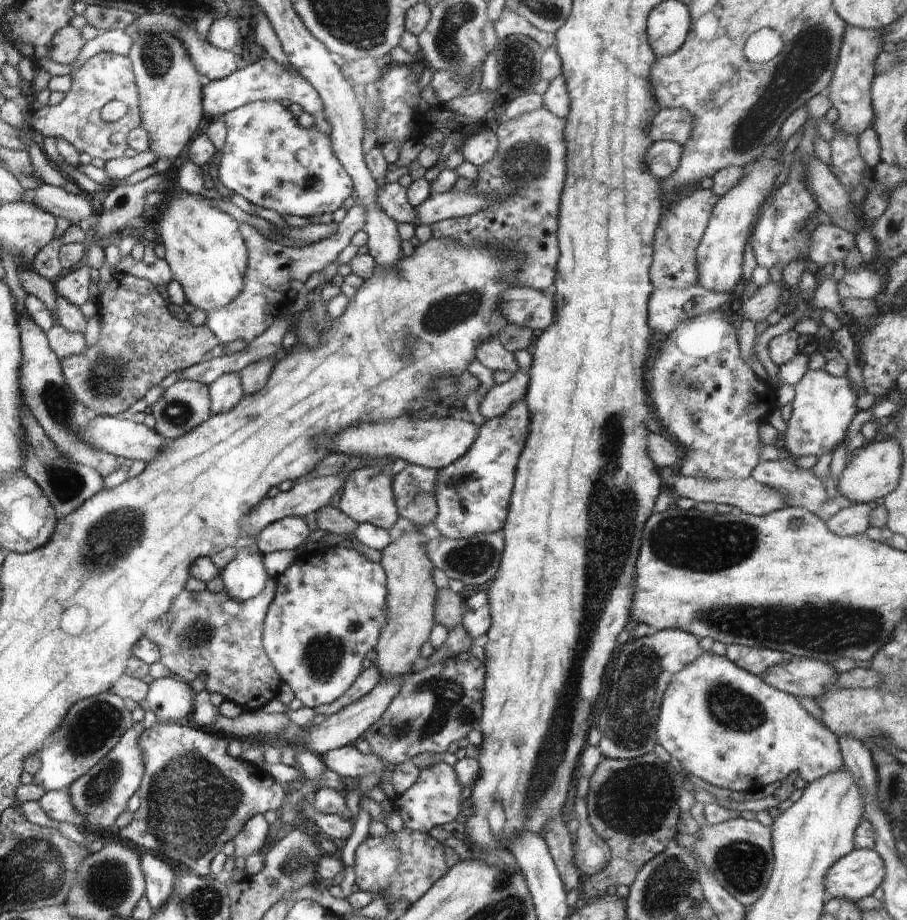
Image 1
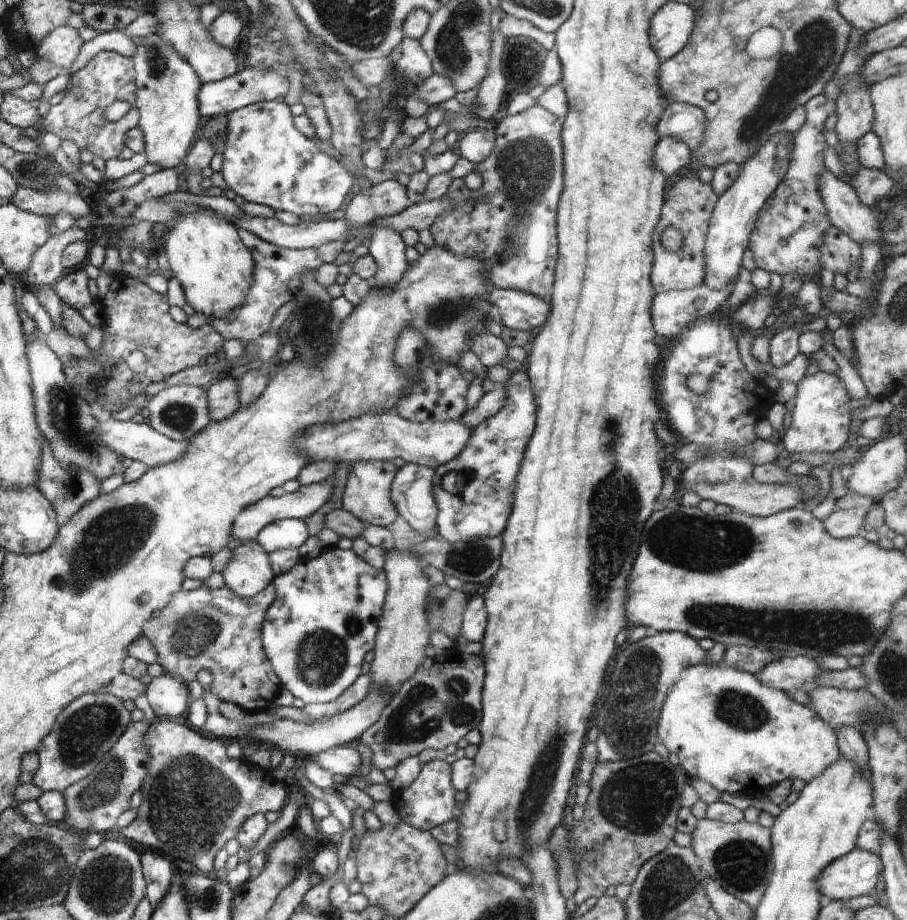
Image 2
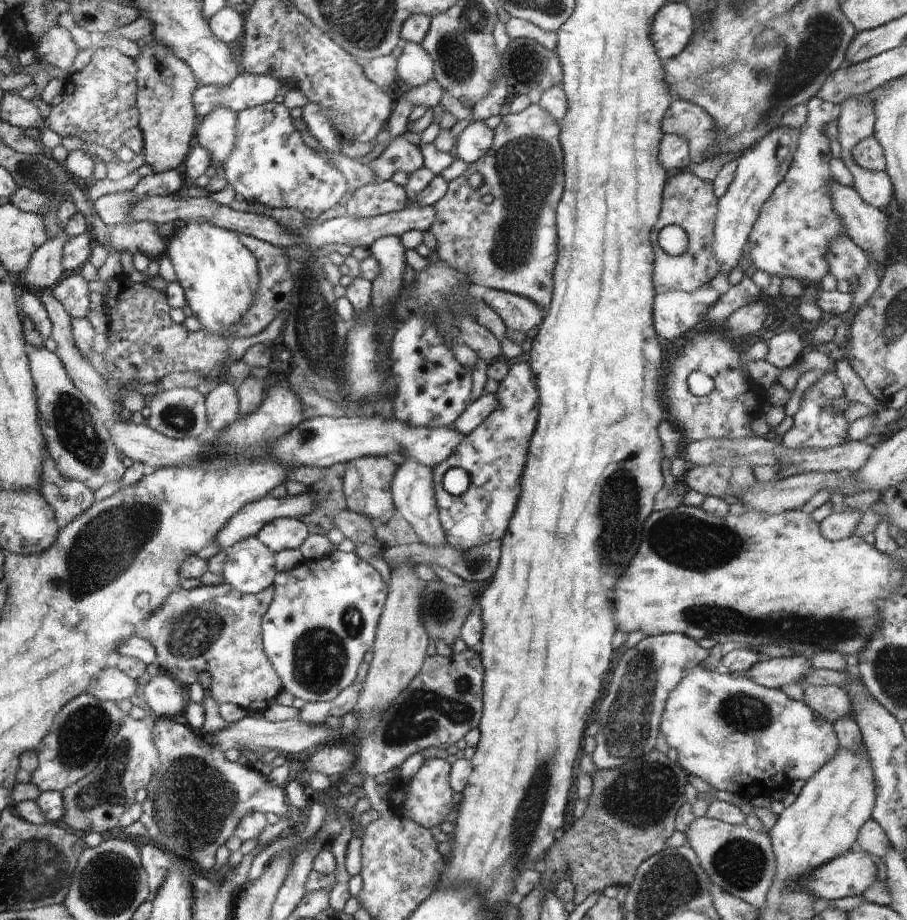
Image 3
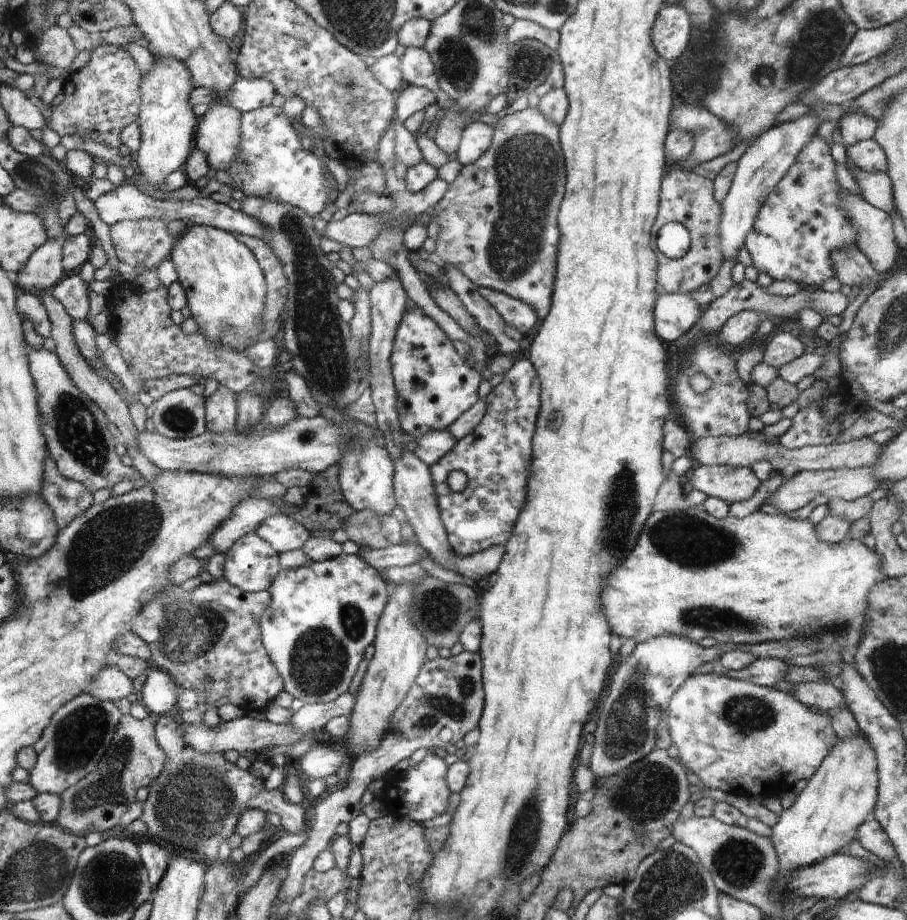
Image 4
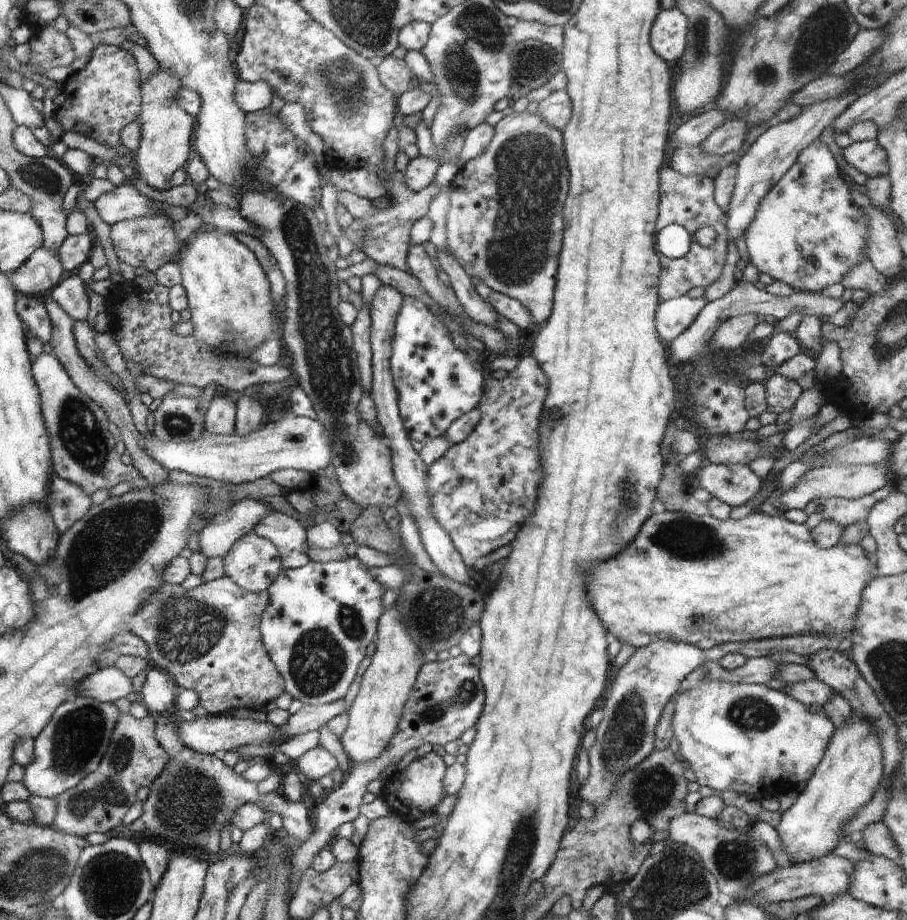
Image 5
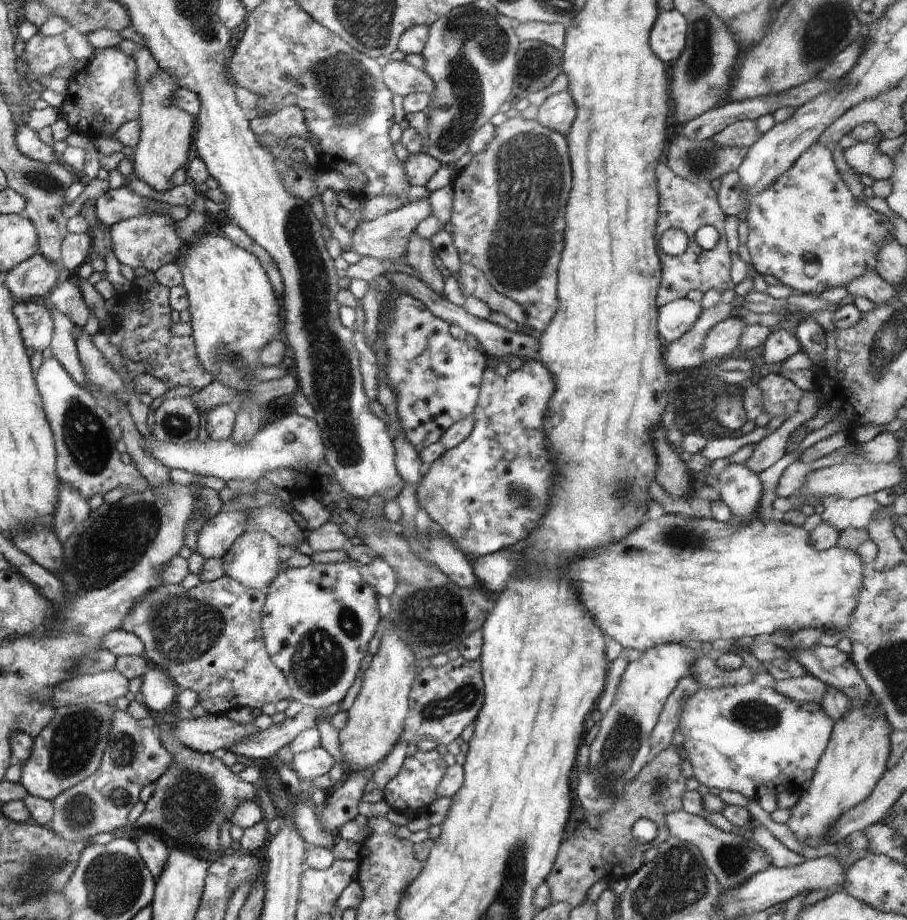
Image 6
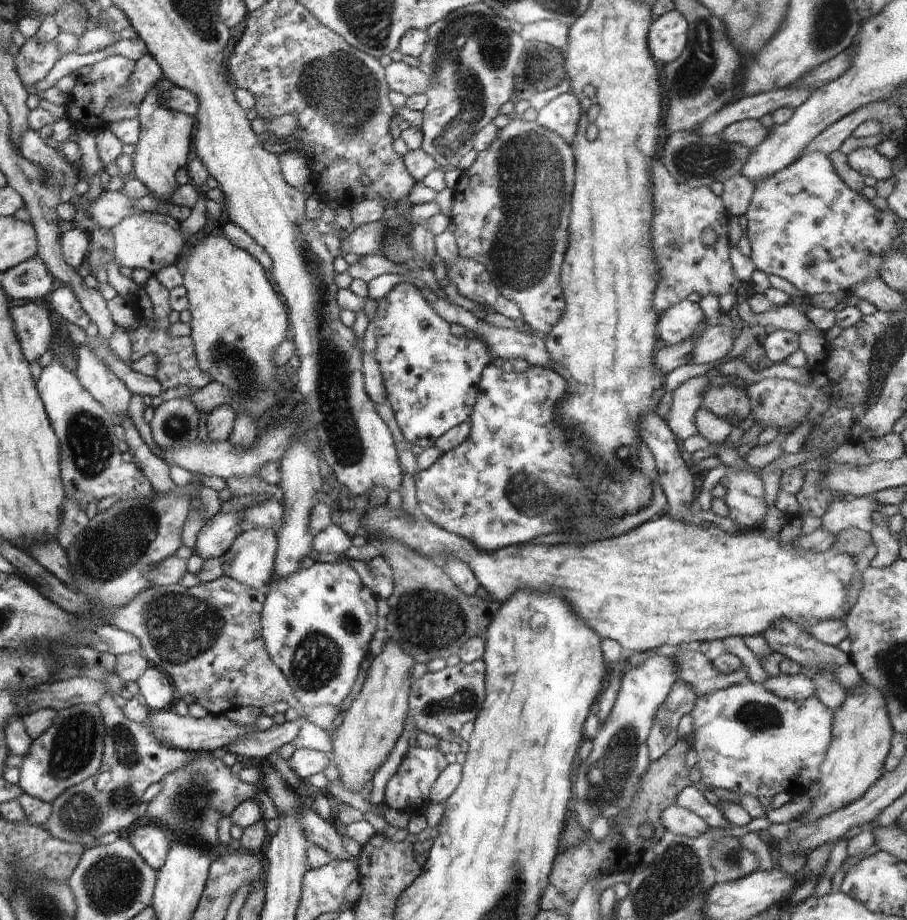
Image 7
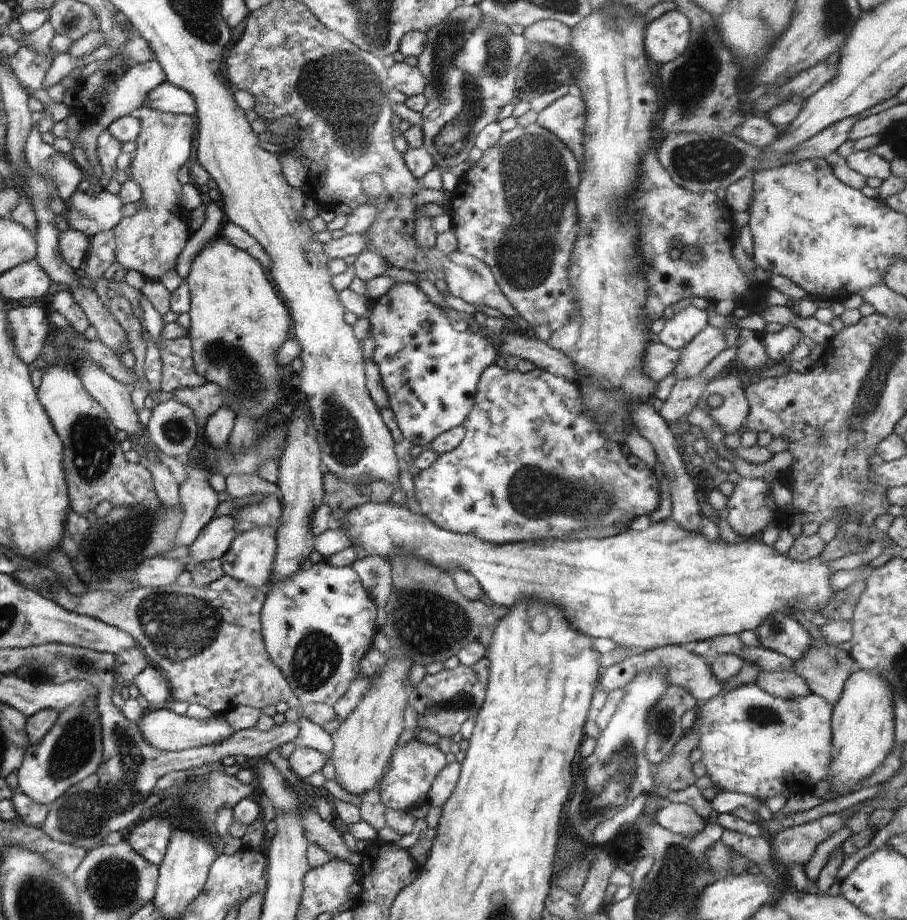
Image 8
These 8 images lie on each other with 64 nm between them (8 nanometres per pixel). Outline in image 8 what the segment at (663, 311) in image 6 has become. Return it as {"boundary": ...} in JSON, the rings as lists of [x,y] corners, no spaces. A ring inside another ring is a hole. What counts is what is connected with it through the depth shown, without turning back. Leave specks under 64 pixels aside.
{"boundary":[[[694,305],[682,308],[673,318],[665,320],[664,328],[654,338],[674,350],[683,349],[708,325],[708,314]]]}

